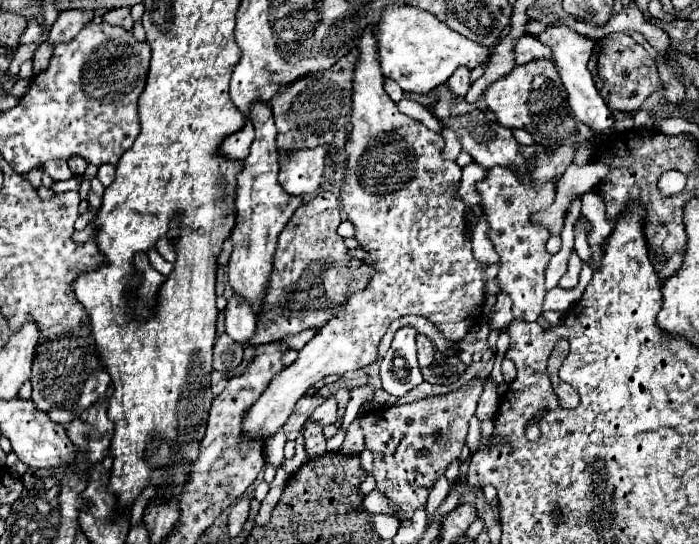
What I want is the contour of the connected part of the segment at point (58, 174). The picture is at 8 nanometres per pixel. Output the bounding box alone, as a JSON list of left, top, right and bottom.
[43,161,71,181]

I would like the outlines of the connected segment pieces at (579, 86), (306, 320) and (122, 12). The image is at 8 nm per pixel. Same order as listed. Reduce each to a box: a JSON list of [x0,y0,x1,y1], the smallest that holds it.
[[539,27,615,135],[250,191,375,346],[103,7,133,31]]

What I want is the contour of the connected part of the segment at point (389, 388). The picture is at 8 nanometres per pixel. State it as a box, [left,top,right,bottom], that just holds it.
[381,325,423,397]

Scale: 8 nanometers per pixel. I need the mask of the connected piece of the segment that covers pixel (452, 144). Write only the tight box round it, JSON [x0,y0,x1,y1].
[441,129,461,161]

